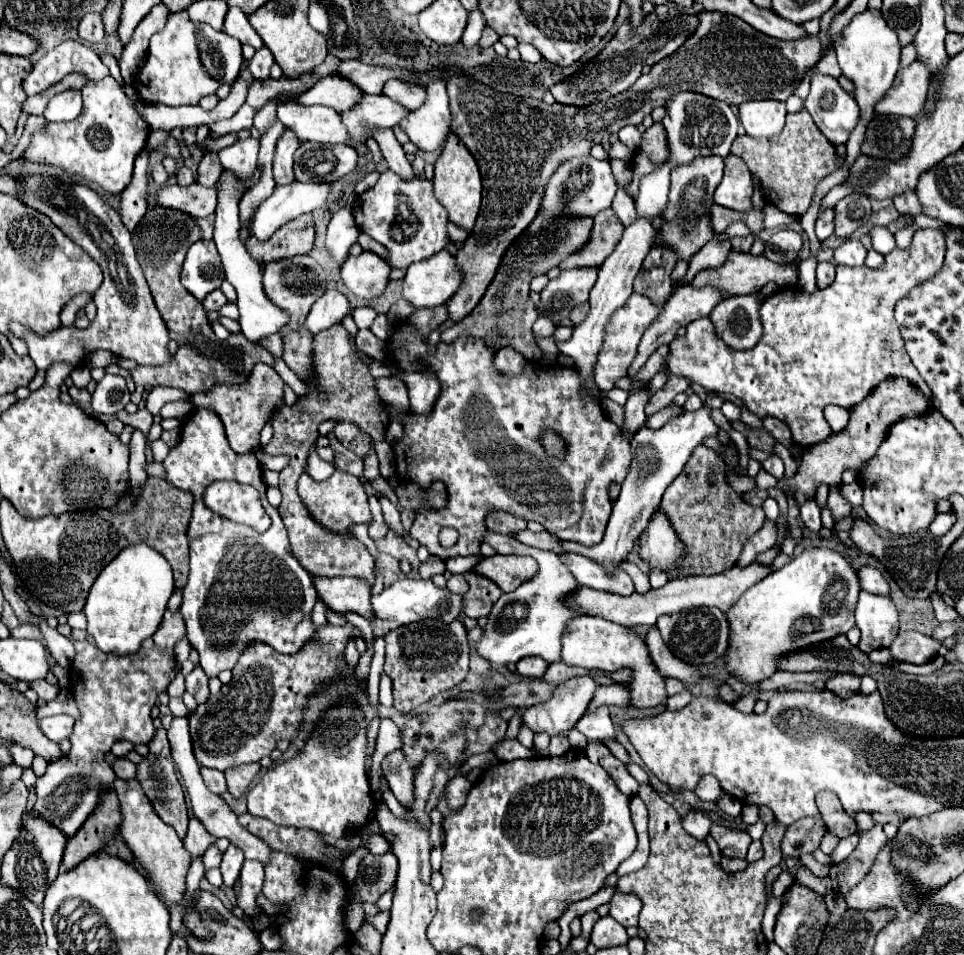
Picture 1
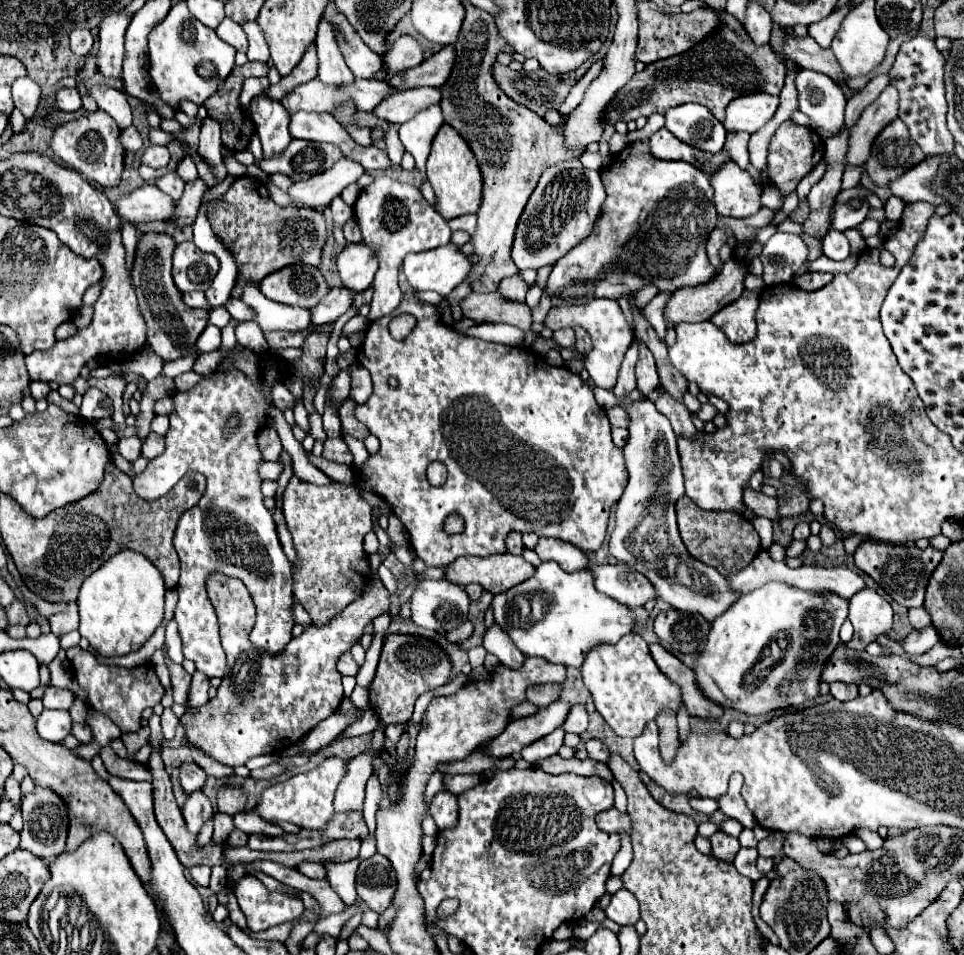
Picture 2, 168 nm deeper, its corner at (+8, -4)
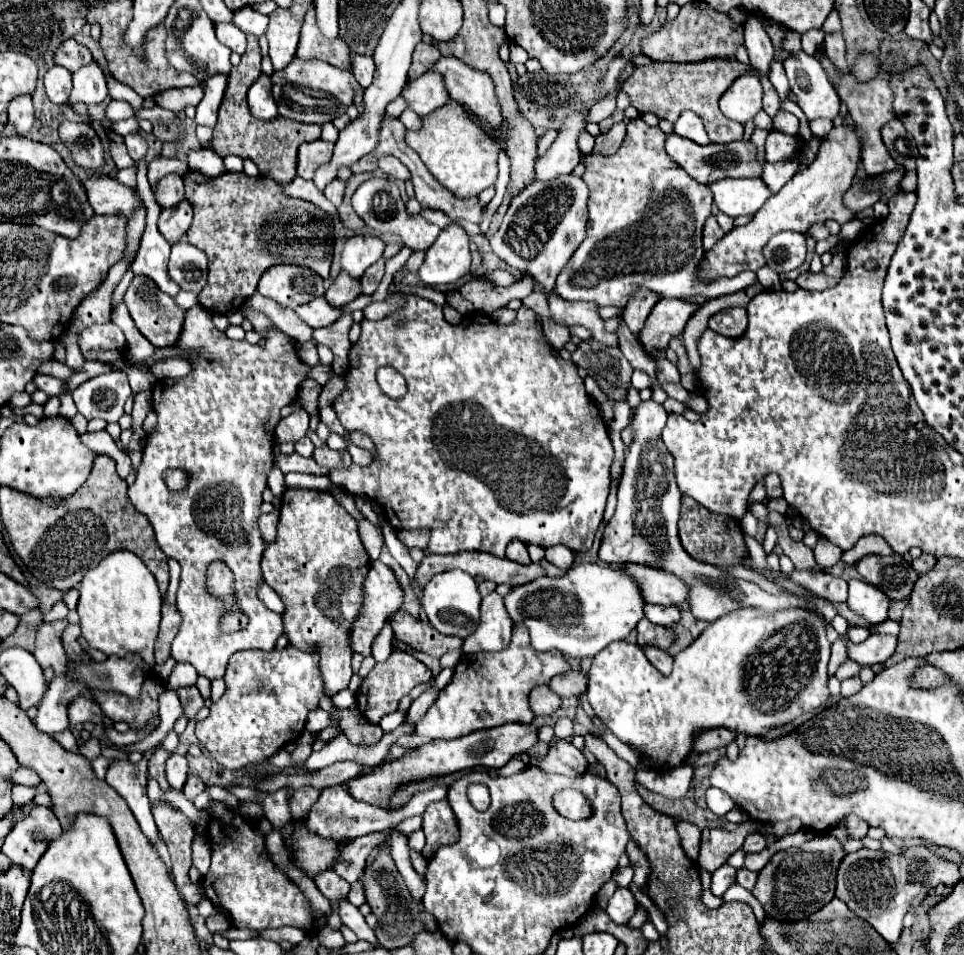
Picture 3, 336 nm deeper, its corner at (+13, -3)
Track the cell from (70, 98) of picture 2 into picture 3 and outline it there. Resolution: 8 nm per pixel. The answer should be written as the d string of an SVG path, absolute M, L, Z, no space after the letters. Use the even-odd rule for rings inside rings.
M54 65L44 75L44 87L46 87L46 95L52 103L66 105L70 99L70 91L72 91L72 73L66 71L64 67Z

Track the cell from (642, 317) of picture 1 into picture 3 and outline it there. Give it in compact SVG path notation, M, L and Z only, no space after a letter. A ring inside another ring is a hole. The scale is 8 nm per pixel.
M548 295L548 307L550 307L550 319L558 325L570 327L570 325L582 325L586 327L592 337L608 347L618 347L618 335L616 333L608 333L604 329L604 319L600 317L598 303L590 303L590 301L566 301L558 295Z

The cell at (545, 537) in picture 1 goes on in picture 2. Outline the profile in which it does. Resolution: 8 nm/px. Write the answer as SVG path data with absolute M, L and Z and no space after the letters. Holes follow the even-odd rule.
M539 538L535 552L541 560L557 562L565 572L587 568L587 556L573 544L557 540L557 538Z

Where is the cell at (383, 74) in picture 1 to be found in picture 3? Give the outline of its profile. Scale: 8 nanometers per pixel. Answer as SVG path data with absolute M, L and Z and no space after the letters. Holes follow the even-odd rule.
M440 57L432 65L432 71L444 77L444 87L454 101L466 103L482 119L498 123L498 101L494 99L494 87L486 73L466 67L456 57Z

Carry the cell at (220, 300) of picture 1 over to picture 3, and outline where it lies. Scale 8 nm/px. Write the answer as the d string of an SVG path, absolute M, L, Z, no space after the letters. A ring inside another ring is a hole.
M138 163L138 193L146 205L146 231L140 241L140 249L134 257L132 271L136 275L146 275L158 283L158 287L168 293L170 297L176 297L180 293L178 285L168 275L168 255L170 255L170 243L162 239L162 233L156 229L156 221L160 215L160 207L154 203L154 195L150 191L150 183L146 179L146 163Z

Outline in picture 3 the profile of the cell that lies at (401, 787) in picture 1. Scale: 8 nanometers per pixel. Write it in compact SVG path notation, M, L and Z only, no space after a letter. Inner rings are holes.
M432 689L432 691L424 691L408 709L408 715L406 715L406 723L408 725L416 725L416 721L426 713L428 705L438 697L438 689Z

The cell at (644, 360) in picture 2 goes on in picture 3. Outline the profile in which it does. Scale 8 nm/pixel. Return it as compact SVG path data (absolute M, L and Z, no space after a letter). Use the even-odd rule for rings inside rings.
M638 291L638 295L630 297L630 303L626 305L626 309L622 313L622 319L636 337L640 335L648 313L656 305L658 299L660 299L660 295L654 295L650 291Z

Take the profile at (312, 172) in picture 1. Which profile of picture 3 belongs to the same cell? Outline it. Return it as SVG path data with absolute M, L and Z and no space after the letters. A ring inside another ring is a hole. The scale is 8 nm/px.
M310 141L310 143L302 143L298 149L298 167L296 167L296 175L302 179L312 179L314 171L322 165L330 161L330 155L334 151L334 143L326 143L326 141Z

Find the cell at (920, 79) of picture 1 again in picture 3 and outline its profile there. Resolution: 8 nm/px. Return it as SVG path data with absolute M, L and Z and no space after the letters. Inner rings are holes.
M846 123L840 127L834 127L820 143L820 151L816 159L808 165L806 171L800 171L790 179L778 195L772 195L762 211L754 215L754 219L744 227L734 227L728 235L724 235L712 251L708 251L700 263L700 275L704 279L716 279L716 277L734 277L740 271L758 271L764 265L762 247L768 243L772 235L778 231L798 231L806 233L812 225L824 223L827 220L835 220L841 226L853 220L855 215L846 208L843 195L846 189L852 185L852 179L856 175L856 169L862 159L862 139L858 137L858 131L854 125Z

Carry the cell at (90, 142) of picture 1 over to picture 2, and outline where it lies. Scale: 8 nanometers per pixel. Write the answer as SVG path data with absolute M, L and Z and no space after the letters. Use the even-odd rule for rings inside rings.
M97 110L93 114L89 114L87 118L79 118L79 120L71 120L61 124L51 140L51 150L57 158L61 158L69 168L73 168L79 174L85 174L85 178L89 182L95 182L103 188L107 186L117 186L121 180L121 172L123 172L123 146L119 144L119 126L115 124L115 120L103 112Z

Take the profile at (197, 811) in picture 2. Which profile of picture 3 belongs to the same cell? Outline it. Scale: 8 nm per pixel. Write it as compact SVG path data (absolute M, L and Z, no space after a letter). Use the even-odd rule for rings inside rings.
M190 775L182 791L184 791L184 795L186 795L186 799L190 799L190 801L194 801L194 797L196 797L198 793L202 793L202 791L204 791L204 787L206 787L206 785L202 783L202 779L200 779L200 777L194 777L194 775Z

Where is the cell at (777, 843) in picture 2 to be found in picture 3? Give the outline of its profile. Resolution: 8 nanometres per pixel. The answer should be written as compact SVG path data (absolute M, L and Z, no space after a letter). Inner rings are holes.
M754 833L754 835L746 837L746 843L742 847L744 847L746 853L760 853L760 851L764 851L768 847L768 841L766 841L766 837L762 833Z

